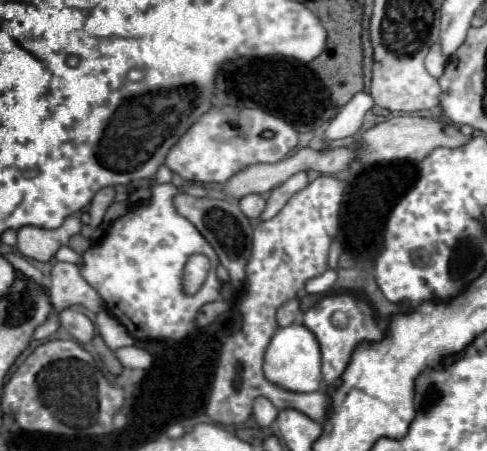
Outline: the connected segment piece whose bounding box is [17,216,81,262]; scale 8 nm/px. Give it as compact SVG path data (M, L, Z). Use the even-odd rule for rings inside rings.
M69 216L65 220L65 224L55 230L25 226L25 228L19 228L19 232L17 232L17 248L27 258L47 262L79 230L81 230L81 220L77 216Z

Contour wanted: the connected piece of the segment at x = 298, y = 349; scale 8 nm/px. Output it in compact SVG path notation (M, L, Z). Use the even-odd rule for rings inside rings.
M301 322L279 328L265 352L265 378L293 392L315 392L321 386L321 352L317 338Z

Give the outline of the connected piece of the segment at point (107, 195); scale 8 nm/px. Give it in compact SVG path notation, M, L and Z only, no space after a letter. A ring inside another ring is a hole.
M103 188L95 194L95 198L91 200L91 206L89 206L89 214L91 214L91 224L89 226L91 228L97 228L103 222L103 214L113 204L113 196L115 196L113 188Z

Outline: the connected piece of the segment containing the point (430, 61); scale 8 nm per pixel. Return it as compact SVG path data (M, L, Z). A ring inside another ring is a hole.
M439 44L431 46L431 50L429 50L427 58L425 58L425 68L427 68L427 72L429 72L431 76L439 78L439 76L443 74L443 70L445 70L445 62L447 62L447 58L441 54Z

